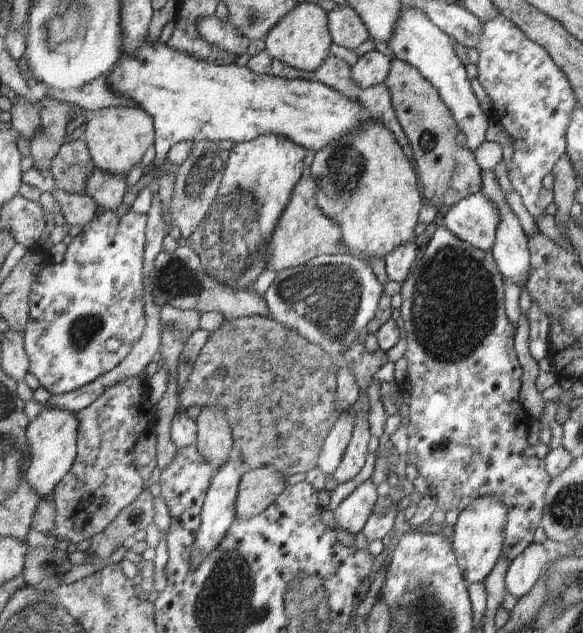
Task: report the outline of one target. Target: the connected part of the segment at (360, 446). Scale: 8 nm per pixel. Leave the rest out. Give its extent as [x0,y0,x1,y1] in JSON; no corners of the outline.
[332,396,372,483]

